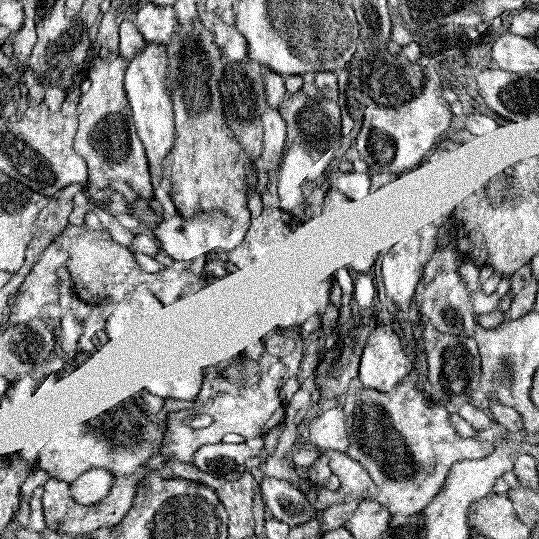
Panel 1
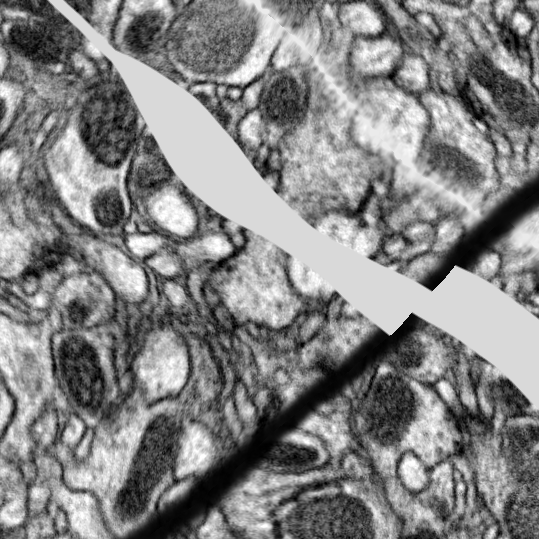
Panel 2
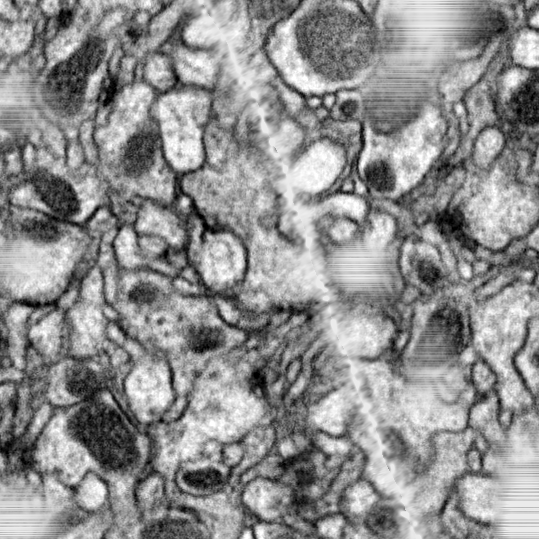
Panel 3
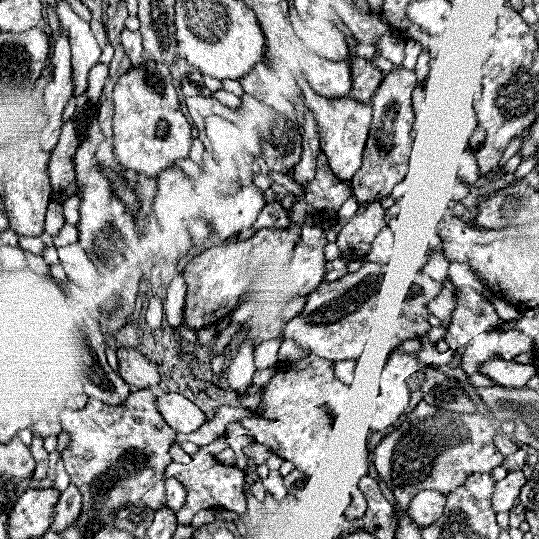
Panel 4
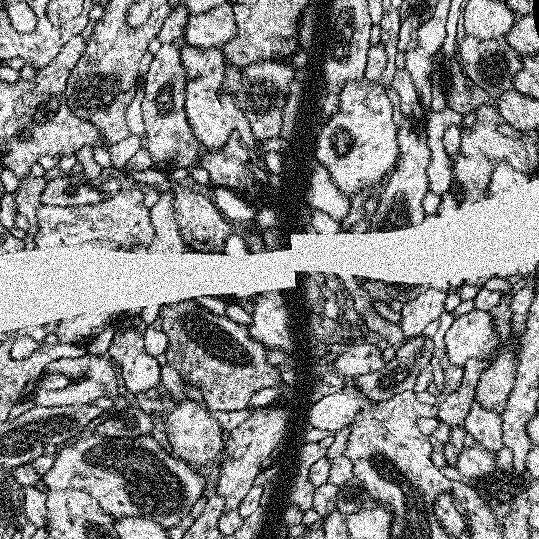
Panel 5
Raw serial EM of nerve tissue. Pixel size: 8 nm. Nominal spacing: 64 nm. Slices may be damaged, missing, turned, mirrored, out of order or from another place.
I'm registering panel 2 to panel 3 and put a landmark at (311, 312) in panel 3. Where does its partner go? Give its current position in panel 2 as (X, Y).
(230, 327)

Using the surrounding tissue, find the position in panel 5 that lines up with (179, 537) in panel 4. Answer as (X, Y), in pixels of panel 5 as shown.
(313, 519)

